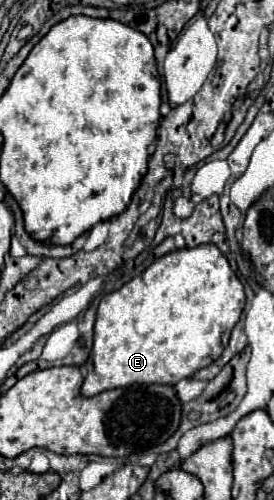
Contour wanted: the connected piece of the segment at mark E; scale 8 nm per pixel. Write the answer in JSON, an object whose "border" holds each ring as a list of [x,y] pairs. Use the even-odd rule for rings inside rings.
{"border":[[[215,244],[183,248],[157,258],[139,278],[129,280],[123,288],[105,294],[97,308],[95,338],[89,360],[85,362],[87,376],[81,386],[81,396],[97,396],[105,390],[131,384],[169,384],[175,386],[183,378],[191,378],[197,370],[215,362],[229,342],[231,330],[245,308],[243,284],[231,270],[227,258]]]}

